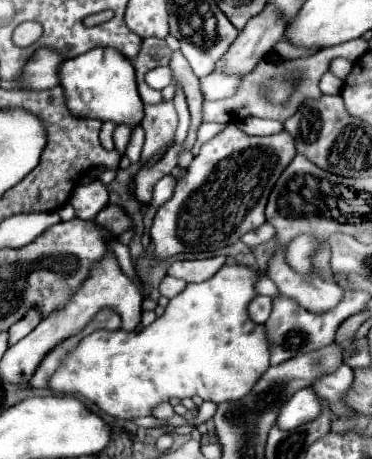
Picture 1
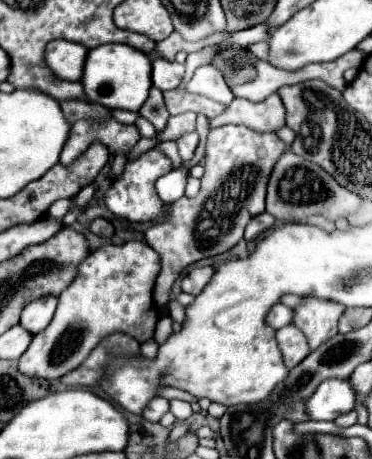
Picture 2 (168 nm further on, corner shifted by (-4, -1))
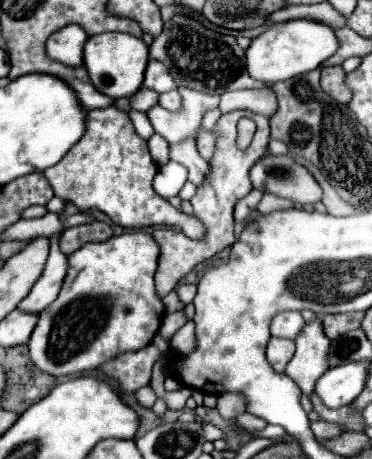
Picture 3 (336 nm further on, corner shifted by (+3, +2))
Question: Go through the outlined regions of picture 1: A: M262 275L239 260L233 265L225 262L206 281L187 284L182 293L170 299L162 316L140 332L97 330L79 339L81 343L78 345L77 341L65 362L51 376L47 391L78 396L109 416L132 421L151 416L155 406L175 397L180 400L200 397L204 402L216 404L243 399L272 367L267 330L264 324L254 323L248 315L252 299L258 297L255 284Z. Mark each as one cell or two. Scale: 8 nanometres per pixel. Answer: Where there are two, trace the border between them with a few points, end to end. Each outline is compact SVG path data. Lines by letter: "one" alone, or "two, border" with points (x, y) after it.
A: one

